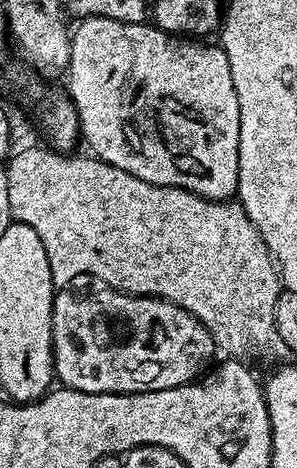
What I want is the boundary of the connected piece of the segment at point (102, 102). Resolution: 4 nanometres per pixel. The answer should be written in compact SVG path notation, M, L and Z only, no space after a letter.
M87 17L77 22L78 30L73 30L70 39L70 90L68 96L74 103L78 113L78 127L81 140L90 144L89 152L99 161L106 161L112 167L120 167L120 171L128 171L128 175L136 175L136 179L144 179L144 183L163 185L164 187L180 187L189 193L207 197L210 201L229 201L238 192L238 148L240 147L240 99L236 99L236 83L232 83L232 67L228 63L228 55L221 44L202 45L198 39L179 39L177 36L161 31L149 33L146 27L137 25L121 25L116 19L103 17Z

